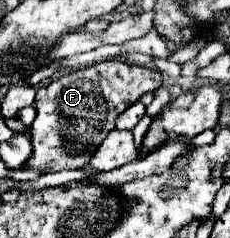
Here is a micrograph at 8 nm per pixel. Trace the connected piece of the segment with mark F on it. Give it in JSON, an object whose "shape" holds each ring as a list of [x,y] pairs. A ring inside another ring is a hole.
{"shape":[[[114,59],[96,63],[80,71],[70,71],[60,79],[54,79],[48,85],[40,87],[34,101],[38,115],[30,125],[34,155],[28,161],[28,167],[62,171],[88,165],[92,151],[96,151],[96,147],[104,141],[104,135],[114,129],[114,119],[118,119],[118,115],[124,113],[132,103],[136,103],[144,93],[156,91],[160,85],[160,71],[128,65]]]}

